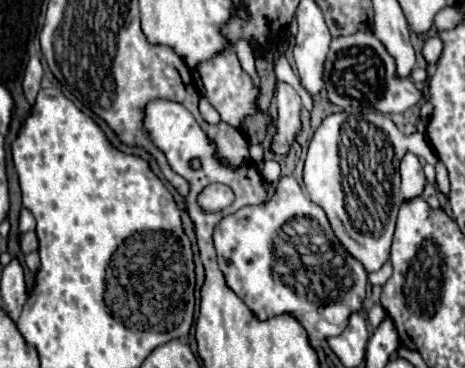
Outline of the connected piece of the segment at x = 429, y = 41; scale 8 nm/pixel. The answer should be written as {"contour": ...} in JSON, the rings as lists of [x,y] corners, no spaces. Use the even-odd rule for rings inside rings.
{"contour":[[[428,36],[424,38],[424,46],[422,46],[422,56],[428,64],[436,64],[436,60],[442,54],[442,42],[436,36]]]}

